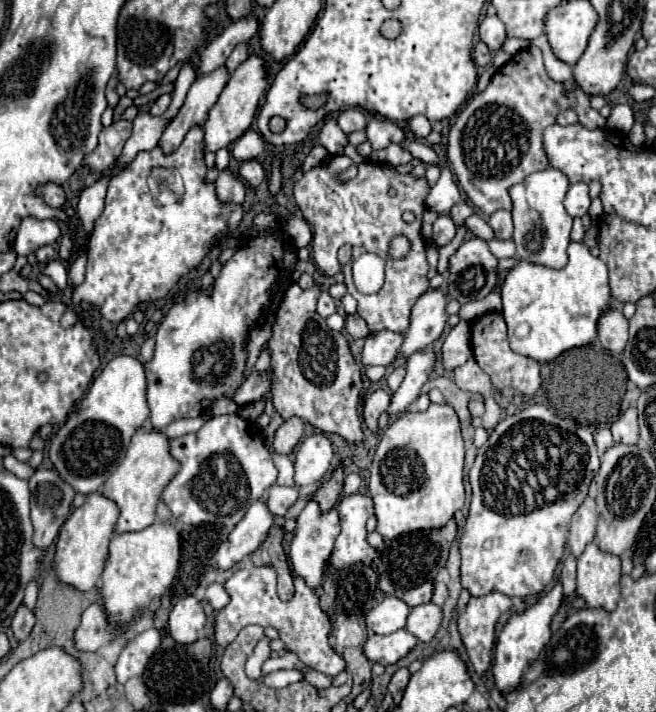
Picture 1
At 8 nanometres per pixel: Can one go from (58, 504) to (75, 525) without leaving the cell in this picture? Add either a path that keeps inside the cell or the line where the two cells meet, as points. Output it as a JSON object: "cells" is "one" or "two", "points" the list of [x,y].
{"cells":"two","points":[[53,546],[55,543],[55,539],[57,539],[58,537],[62,524],[64,524],[64,522],[69,518],[69,513],[71,513],[72,509]]}

